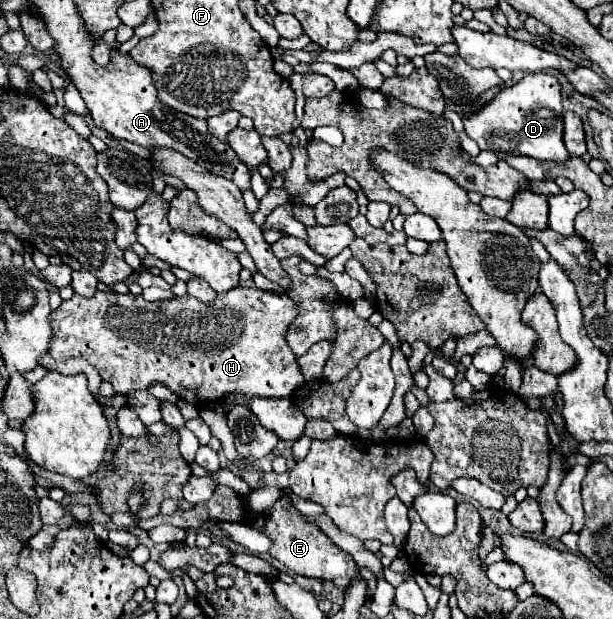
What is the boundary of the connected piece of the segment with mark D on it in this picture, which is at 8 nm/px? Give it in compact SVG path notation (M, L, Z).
M528 73L518 83L504 87L492 101L482 105L472 115L462 115L466 135L478 143L482 151L492 151L500 159L508 155L530 155L534 159L568 159L568 151L562 143L562 99L560 99L560 83L554 75L548 73Z

